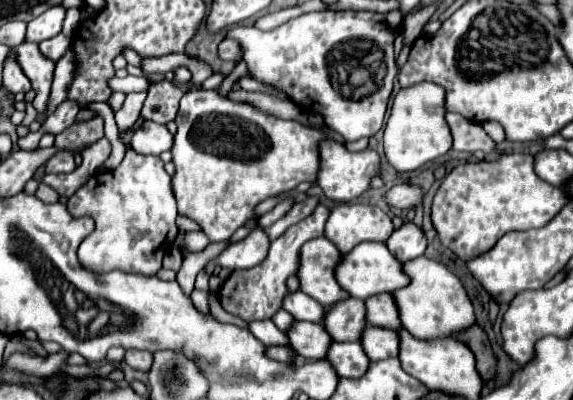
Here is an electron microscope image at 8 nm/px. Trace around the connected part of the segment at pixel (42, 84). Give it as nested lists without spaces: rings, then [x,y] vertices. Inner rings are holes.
[[[22,43],[16,47],[16,53],[18,53],[18,63],[24,74],[32,81],[32,89],[36,91],[36,99],[34,99],[36,111],[46,113],[56,63],[48,59],[36,43]]]

